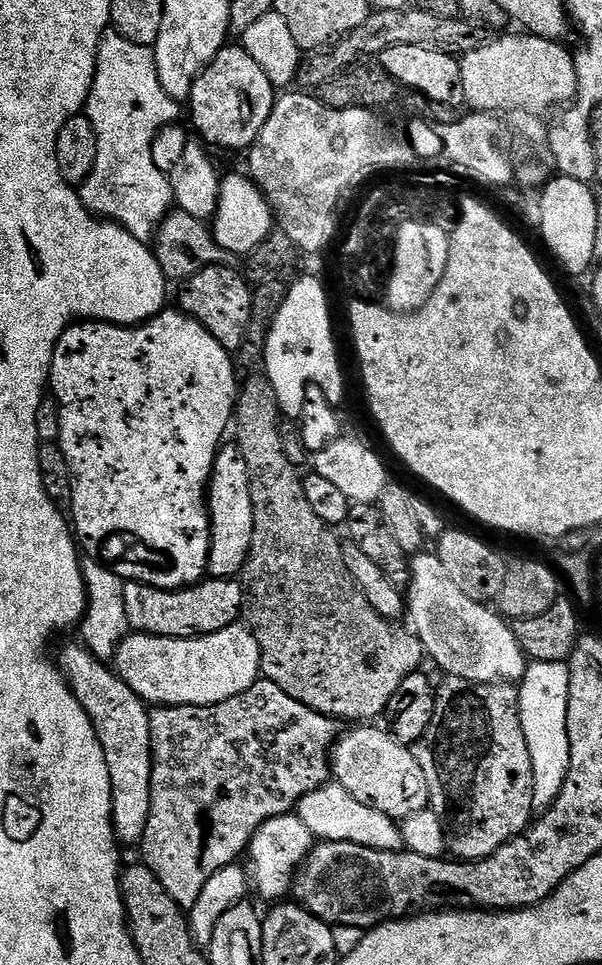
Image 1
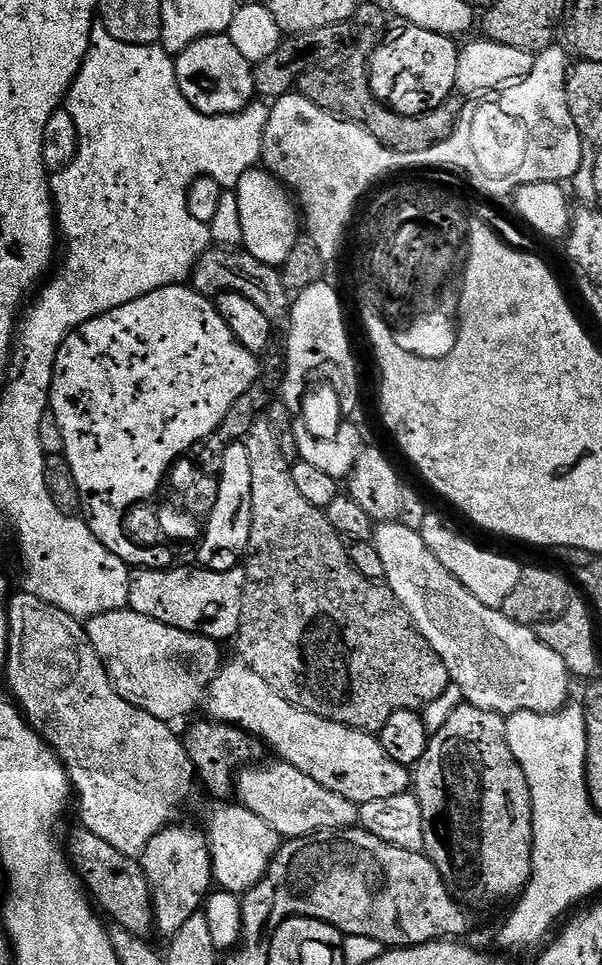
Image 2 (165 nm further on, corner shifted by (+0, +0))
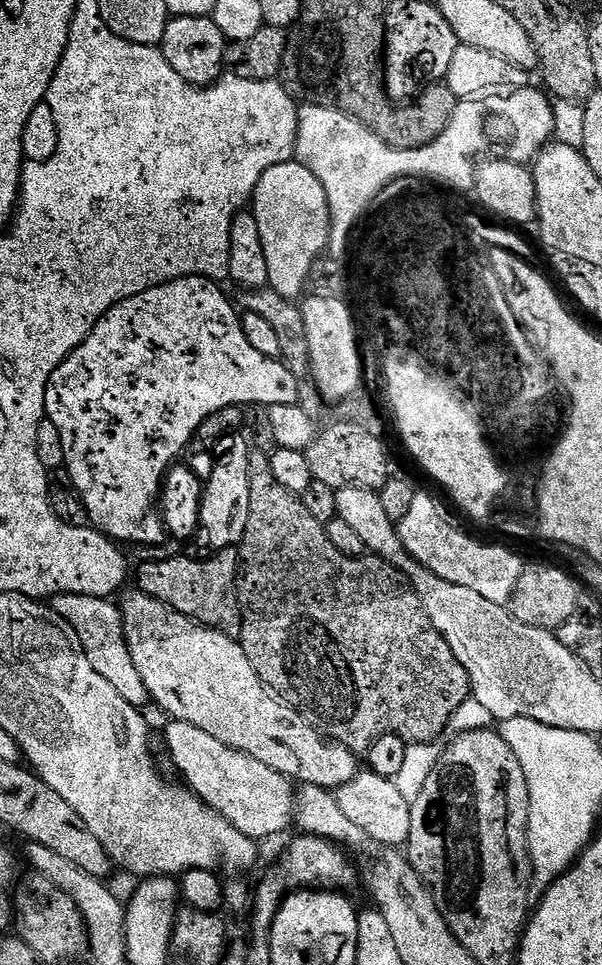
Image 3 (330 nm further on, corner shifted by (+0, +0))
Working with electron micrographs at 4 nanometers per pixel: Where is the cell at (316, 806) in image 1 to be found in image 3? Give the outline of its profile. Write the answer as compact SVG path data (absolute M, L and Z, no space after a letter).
M172 720L168 728L168 752L184 775L183 783L208 807L226 818L241 834L257 842L284 832L294 820L294 788L288 777L262 766L254 758L210 738L206 730Z

